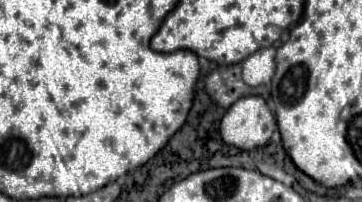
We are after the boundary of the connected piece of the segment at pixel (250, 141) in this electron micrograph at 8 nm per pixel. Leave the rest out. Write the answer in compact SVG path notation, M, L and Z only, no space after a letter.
M243 97L231 105L221 119L221 139L239 149L255 149L265 145L277 129L275 117L261 97Z

